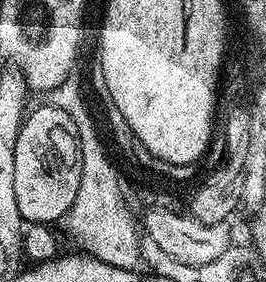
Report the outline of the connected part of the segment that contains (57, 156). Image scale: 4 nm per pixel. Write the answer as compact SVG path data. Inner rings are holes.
M53 106L38 108L23 119L22 129L16 138L16 206L20 206L23 221L30 224L53 225L53 220L61 221L66 211L76 202L76 190L80 190L80 170L82 169L82 145L78 143L78 131L64 114L64 110Z

